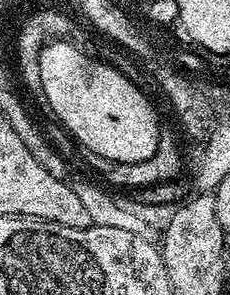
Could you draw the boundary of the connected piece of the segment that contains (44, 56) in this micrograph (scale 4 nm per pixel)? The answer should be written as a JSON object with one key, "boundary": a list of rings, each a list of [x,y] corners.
{"boundary":[[[58,39],[51,40],[40,49],[38,67],[41,95],[47,99],[52,114],[71,131],[72,138],[81,147],[87,148],[88,153],[101,154],[101,158],[115,162],[141,162],[157,150],[161,125],[155,117],[155,108],[133,81],[126,80],[122,71],[109,74],[105,70],[83,68],[83,63],[72,52],[72,47],[67,48]]]}

